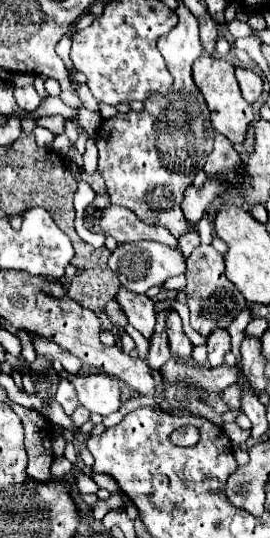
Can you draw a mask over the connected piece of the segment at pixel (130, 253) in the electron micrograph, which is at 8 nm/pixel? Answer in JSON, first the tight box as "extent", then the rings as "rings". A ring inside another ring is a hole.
{"extent":[108,241,186,293],"rings":[[[134,241],[126,245],[118,245],[108,261],[110,269],[118,275],[120,283],[136,293],[146,293],[154,285],[162,285],[166,279],[174,275],[182,275],[186,271],[186,261],[180,249],[170,249],[156,241]]]}

